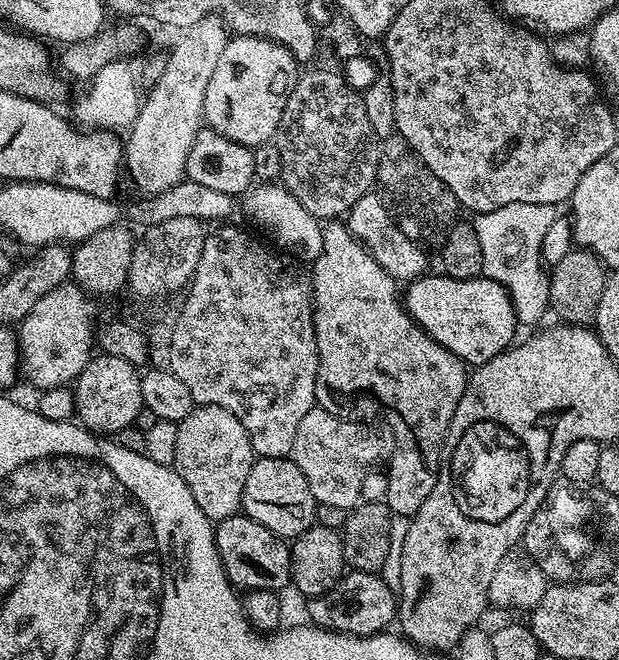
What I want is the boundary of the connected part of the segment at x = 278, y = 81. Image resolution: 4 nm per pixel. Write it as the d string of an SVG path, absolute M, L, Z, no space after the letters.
M233 35L206 85L203 123L230 142L256 148L273 139L287 96L298 79L298 62L288 48L257 36Z

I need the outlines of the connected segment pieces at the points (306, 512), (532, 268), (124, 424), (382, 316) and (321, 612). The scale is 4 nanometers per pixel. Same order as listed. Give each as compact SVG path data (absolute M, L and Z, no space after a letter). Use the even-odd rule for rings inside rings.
M262 456L253 459L242 494L242 512L266 530L281 538L295 538L316 524L316 499L306 482L306 474L296 463L282 456Z
M514 202L510 206L498 206L498 210L481 212L475 217L478 246L482 246L483 275L498 282L506 290L514 306L517 325L536 324L544 315L549 315L549 273L540 258L540 250L546 229L557 218L558 212L553 205L534 202Z
M93 355L74 381L75 419L97 434L114 434L123 428L131 428L138 410L144 407L140 380L137 365L117 356Z
M329 223L323 231L322 252L310 268L312 325L318 352L316 383L321 389L329 388L344 396L369 392L384 407L384 416L392 427L392 440L396 443L392 461L388 464L386 503L391 513L410 518L420 509L422 502L430 498L430 490L434 490L440 476L440 452L444 448L444 436L448 433L470 376L464 361L434 342L434 338L427 336L414 323L404 306L401 293L396 293L397 281L386 274L378 262L374 262L374 258L343 223Z
M349 571L331 590L307 601L308 616L317 628L351 636L377 636L391 629L398 616L398 596L377 573Z

